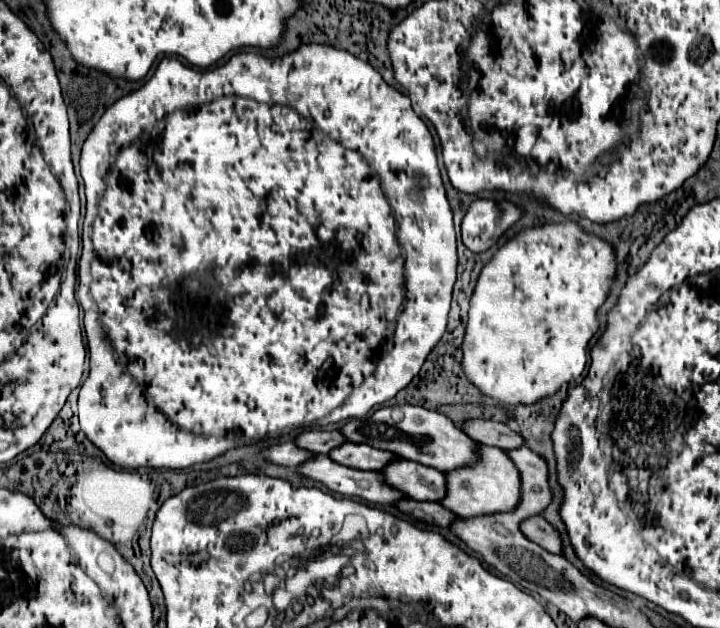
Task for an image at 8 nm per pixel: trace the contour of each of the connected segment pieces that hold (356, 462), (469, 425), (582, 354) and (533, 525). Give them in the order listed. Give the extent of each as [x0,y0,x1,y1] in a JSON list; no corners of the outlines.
[[329,443,395,471],[459,419,523,449],[463,221,615,407],[519,515,561,553]]

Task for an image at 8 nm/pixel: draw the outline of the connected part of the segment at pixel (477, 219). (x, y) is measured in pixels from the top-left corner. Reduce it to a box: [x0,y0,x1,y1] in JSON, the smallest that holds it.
[461,199,522,253]

